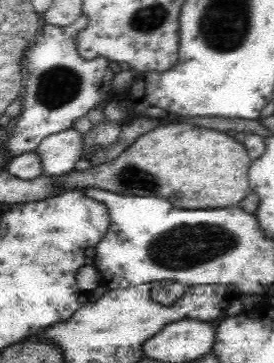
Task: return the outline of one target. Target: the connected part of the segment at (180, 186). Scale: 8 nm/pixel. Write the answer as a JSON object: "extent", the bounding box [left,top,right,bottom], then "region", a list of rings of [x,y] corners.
{"extent":[55,126,253,210],"region":[[[161,126],[139,136],[119,158],[95,168],[79,166],[65,176],[57,176],[55,184],[63,186],[65,192],[75,192],[75,188],[99,188],[123,196],[171,196],[173,206],[185,210],[237,208],[251,192],[247,180],[253,160],[247,156],[249,152],[245,152],[243,146],[245,144],[233,140],[233,134],[201,126]]]}

